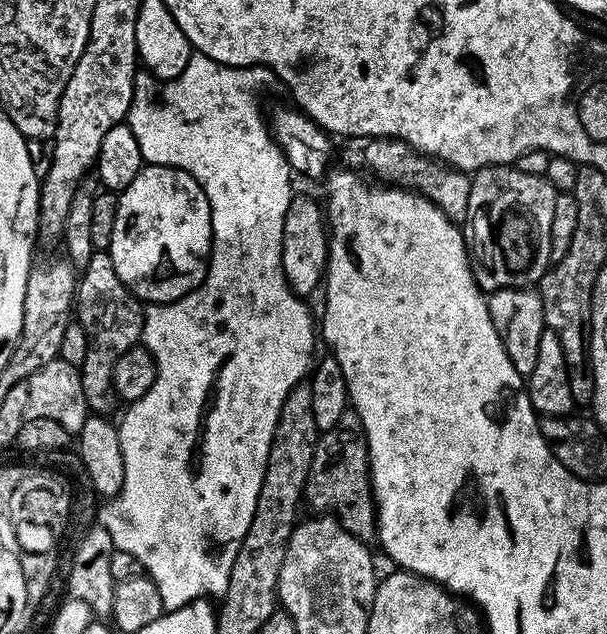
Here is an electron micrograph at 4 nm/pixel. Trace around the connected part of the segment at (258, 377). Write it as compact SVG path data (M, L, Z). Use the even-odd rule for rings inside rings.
M196 53L186 63L182 73L172 80L159 80L148 71L137 72L132 102L128 108L126 124L130 131L134 131L134 139L138 139L138 151L142 151L145 162L184 169L202 187L212 212L212 251L208 259L208 273L202 284L176 301L152 303L145 308L142 344L152 352L152 360L156 362L156 382L150 387L150 391L146 391L146 395L142 395L142 399L131 402L125 408L128 410L125 411L124 418L118 421L126 479L122 483L120 494L103 502L104 506L98 517L99 524L110 531L113 546L122 551L130 551L130 555L134 555L134 559L142 563L144 573L156 584L162 595L165 610L186 607L191 601L200 598L223 598L230 579L230 567L234 567L234 555L238 555L240 541L246 539L246 531L250 531L250 519L254 519L254 507L258 503L258 491L262 491L262 475L266 475L270 443L274 439L274 427L278 427L282 403L286 403L286 395L294 391L297 383L309 376L314 365L312 352L316 349L316 341L318 345L318 333L317 330L316 333L312 330L312 317L304 302L307 300L288 286L288 280L282 271L282 231L286 211L294 196L294 174L280 144L272 136L266 113L260 110L260 101L256 98L256 93L270 88L272 81L274 82L272 70L265 69L263 65L223 65L204 53Z

